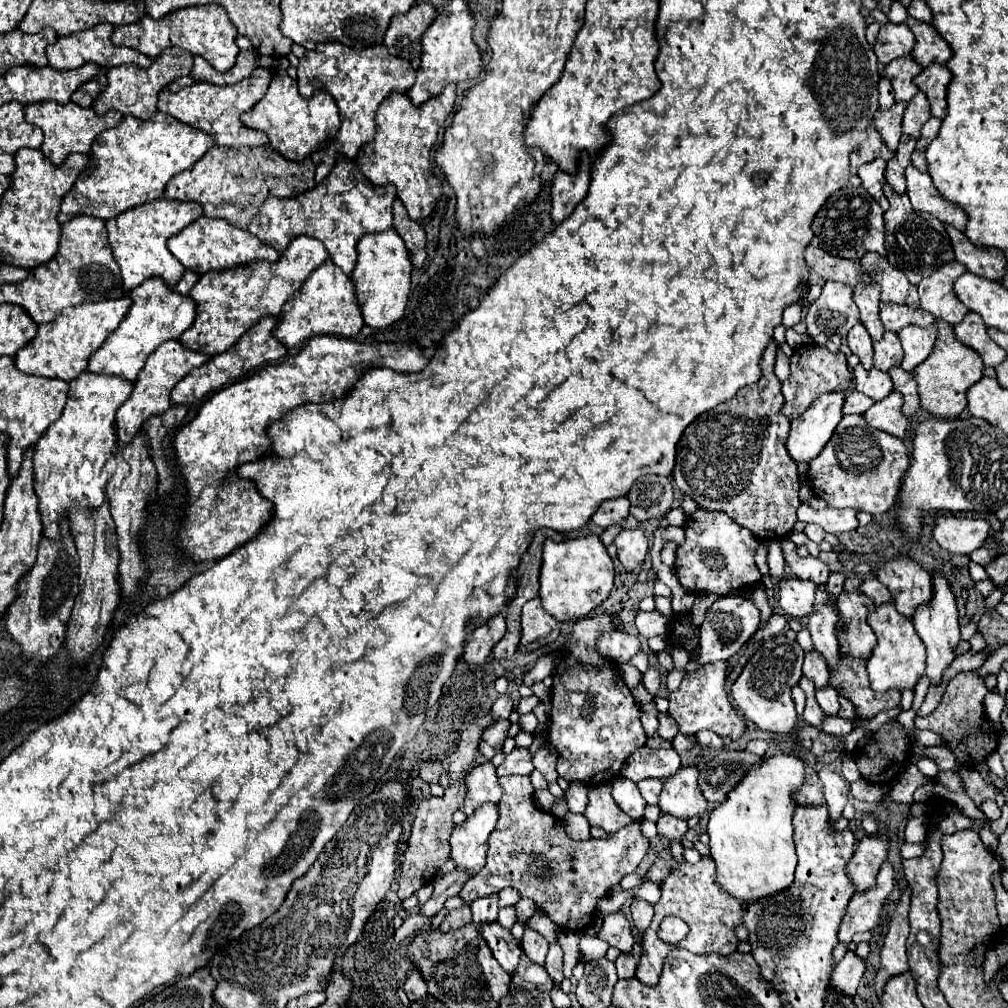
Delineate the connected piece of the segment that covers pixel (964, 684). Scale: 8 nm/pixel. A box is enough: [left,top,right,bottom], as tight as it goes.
[915,672,1001,768]

